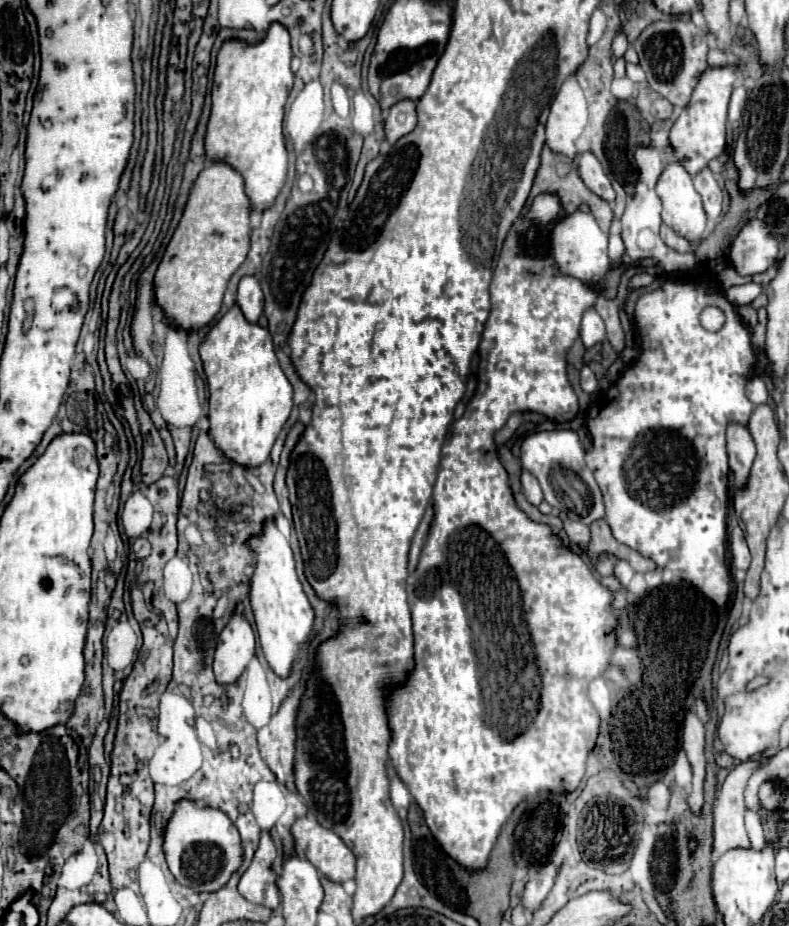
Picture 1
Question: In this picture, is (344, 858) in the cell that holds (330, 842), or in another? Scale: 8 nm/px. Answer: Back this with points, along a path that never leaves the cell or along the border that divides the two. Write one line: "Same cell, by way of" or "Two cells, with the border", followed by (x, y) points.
Same cell, by way of (334, 852)

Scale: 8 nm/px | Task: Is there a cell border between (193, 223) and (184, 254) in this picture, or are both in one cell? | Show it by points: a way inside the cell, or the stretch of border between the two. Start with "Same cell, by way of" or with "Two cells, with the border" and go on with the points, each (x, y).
Same cell, by way of (182, 253)

